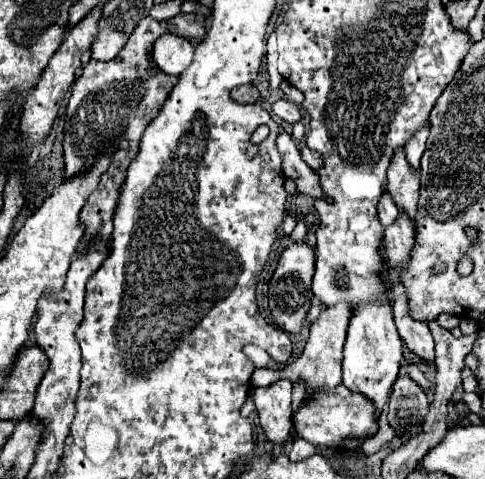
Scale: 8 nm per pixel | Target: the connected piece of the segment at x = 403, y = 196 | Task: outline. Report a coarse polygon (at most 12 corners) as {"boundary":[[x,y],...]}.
{"boundary":[[403,148],[391,160],[387,192],[399,212],[415,222],[419,172],[405,160]]}

